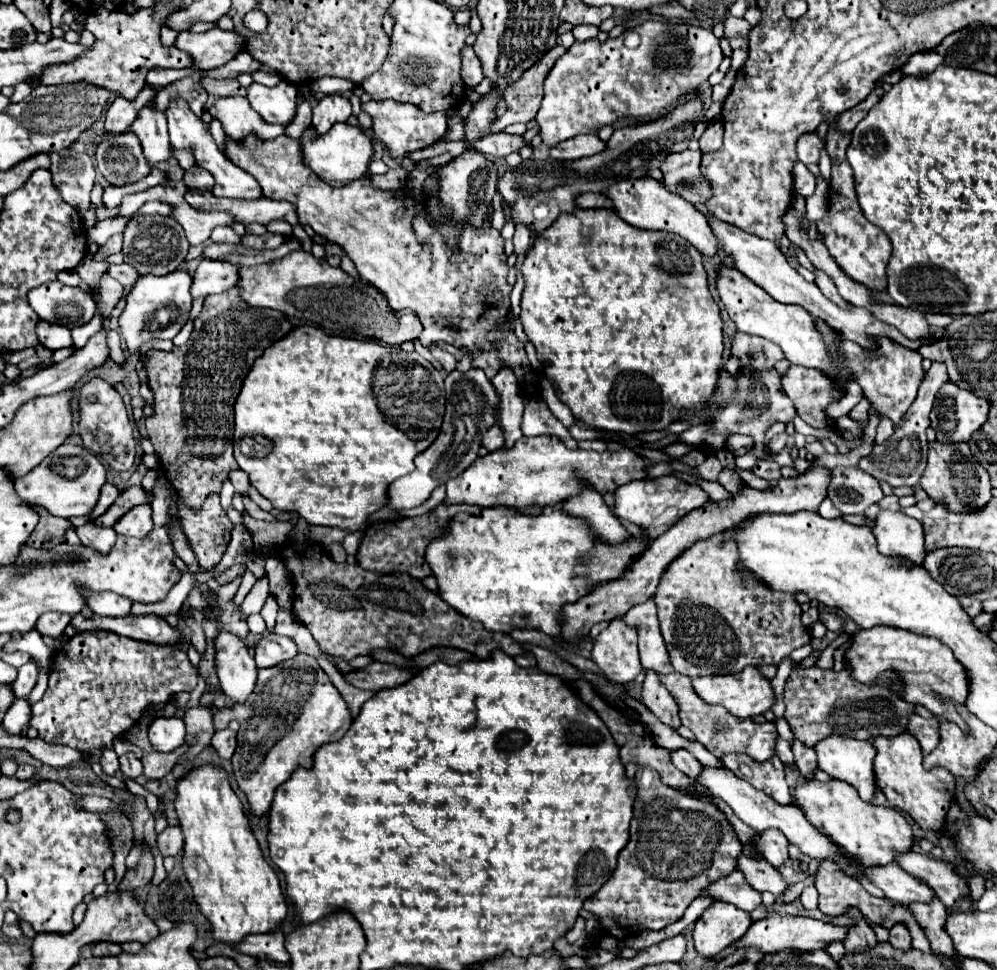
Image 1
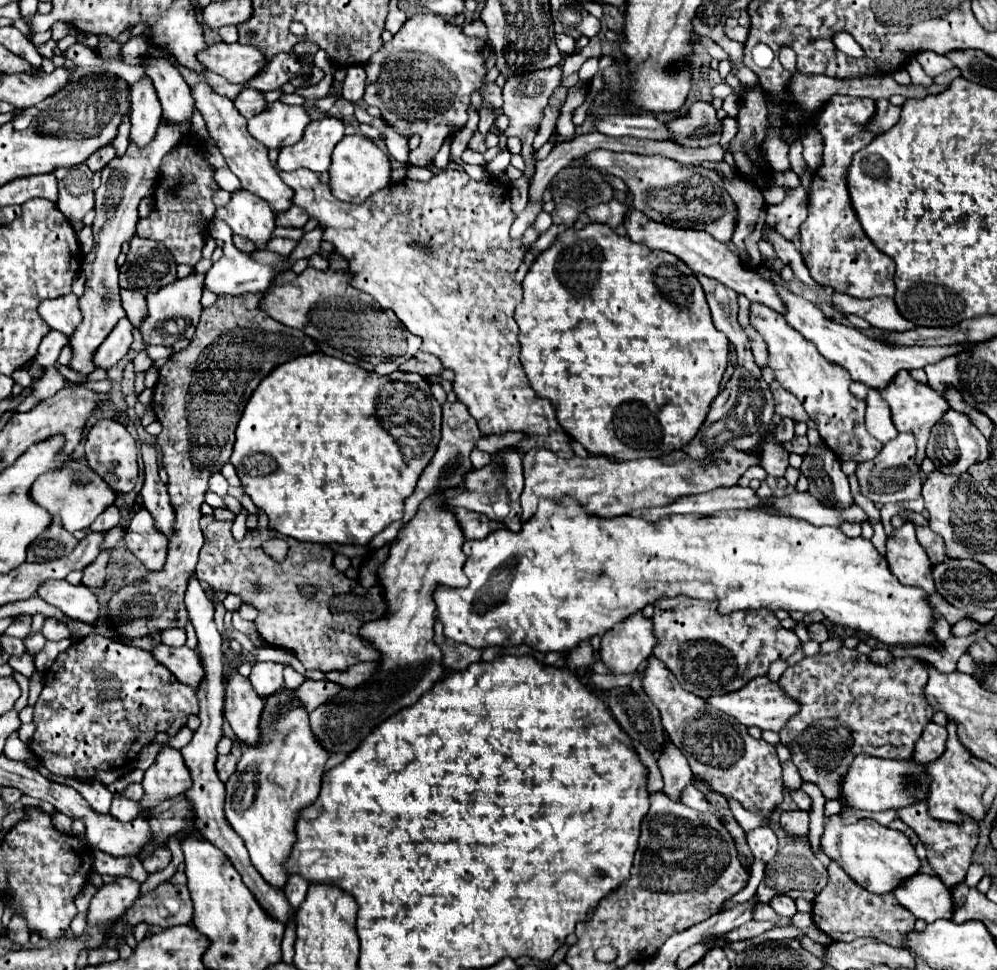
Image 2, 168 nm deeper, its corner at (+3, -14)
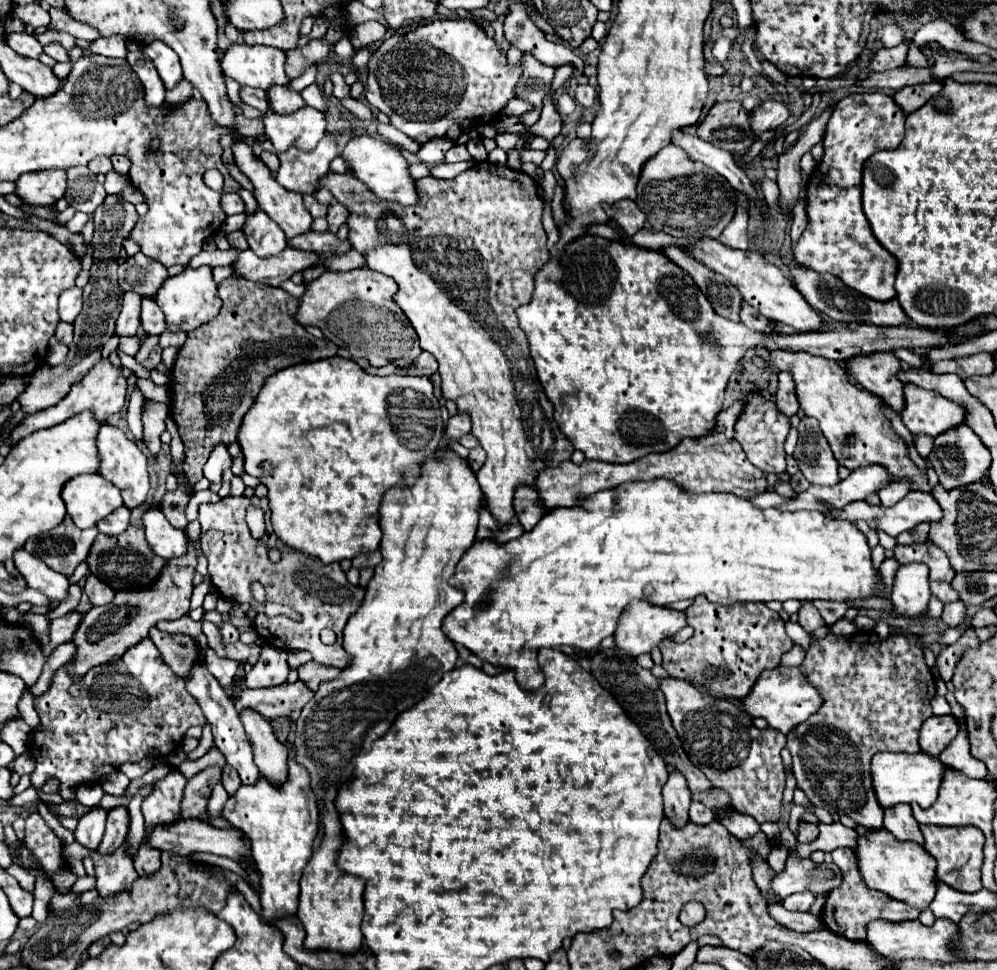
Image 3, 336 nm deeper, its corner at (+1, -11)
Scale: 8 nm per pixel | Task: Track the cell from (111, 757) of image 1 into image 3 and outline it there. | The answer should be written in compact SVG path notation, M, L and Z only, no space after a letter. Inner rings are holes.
M93 806L87 814L83 814L75 830L75 840L91 850L97 850L99 840L103 838L105 832L105 816L107 810L103 810L101 806Z

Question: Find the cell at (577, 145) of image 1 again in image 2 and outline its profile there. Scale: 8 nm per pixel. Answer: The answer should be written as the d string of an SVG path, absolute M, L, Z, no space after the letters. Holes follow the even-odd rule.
M605 149L591 151L581 159L581 163L621 177L633 195L633 209L641 211L649 219L679 229L707 231L721 243L731 241L731 235L737 227L737 205L729 197L723 179L715 171L709 171L701 165L681 165L661 155L613 153Z

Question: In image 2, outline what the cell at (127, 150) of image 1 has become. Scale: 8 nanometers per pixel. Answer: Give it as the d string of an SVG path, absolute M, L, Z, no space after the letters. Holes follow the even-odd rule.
M161 119L161 135L153 139L147 147L139 147L137 143L129 143L127 153L123 157L115 157L105 171L101 171L101 187L95 191L95 221L91 225L93 229L93 251L87 253L83 261L83 273L87 277L85 281L85 293L79 297L79 309L83 313L81 325L71 335L71 363L69 369L89 375L95 371L93 355L97 347L105 341L109 331L117 325L117 319L125 317L125 311L121 307L119 297L119 269L117 269L117 257L121 253L121 245L135 235L135 225L139 221L137 217L137 205L145 197L145 193L153 193L157 183L157 171L161 165L161 159L165 153L179 143L185 129L189 131L189 125L175 125L167 119Z

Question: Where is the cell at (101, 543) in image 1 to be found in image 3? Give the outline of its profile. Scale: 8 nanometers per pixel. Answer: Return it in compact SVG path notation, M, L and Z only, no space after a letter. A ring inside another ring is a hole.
M87 574L83 590L87 592L93 606L109 604L113 600L113 594L115 594L115 590L111 586L107 586L99 576L91 576L91 574Z

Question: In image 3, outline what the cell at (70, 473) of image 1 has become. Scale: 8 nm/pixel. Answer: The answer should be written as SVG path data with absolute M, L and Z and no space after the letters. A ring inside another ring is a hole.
M79 474L63 486L63 502L75 526L91 528L107 514L123 506L119 488L99 474Z

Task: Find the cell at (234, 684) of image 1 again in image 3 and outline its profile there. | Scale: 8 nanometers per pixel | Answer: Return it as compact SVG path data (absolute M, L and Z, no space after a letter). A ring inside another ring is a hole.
M243 708L239 716L245 726L247 738L253 746L253 756L259 772L267 780L279 784L287 778L287 746L279 744L269 720L265 716L259 716L259 712Z

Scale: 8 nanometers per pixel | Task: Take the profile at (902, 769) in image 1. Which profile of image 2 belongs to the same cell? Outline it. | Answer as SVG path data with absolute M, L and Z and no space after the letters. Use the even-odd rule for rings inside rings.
M925 801L903 807L897 813L899 813L899 819L905 825L909 825L917 833L921 843L927 847L927 861L929 861L933 873L947 887L955 887L957 883L963 883L965 875L967 875L967 869L971 865L973 851L975 851L977 841L979 841L979 825L977 825L977 821L965 819L963 825L957 825L957 823L941 823L937 819L929 819L929 811L925 811Z

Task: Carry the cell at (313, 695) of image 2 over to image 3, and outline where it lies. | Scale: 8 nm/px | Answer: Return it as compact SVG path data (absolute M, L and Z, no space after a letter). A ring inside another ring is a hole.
M301 680L293 684L285 682L275 688L243 690L235 700L235 708L237 712L241 712L241 708L253 708L269 720L273 720L273 716L297 716L313 694L315 692L311 692L307 684L301 684Z

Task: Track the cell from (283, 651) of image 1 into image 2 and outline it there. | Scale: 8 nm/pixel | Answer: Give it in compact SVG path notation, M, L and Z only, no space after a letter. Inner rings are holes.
M259 661L253 665L249 681L261 697L273 695L275 691L279 691L283 687L283 665L271 663L271 661L267 661L267 663Z

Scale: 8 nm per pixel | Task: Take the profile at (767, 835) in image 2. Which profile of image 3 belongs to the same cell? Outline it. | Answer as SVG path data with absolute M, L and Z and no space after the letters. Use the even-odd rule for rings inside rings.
M733 812L731 816L723 816L721 824L739 840L749 840L751 836L761 832L761 826L757 820L753 820L751 816L737 814L737 812Z

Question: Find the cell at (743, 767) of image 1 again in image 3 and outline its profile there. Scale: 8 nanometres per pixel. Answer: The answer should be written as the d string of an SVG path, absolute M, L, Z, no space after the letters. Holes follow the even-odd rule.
M805 820L799 822L799 828L797 828L797 840L799 842L813 842L817 838L817 834L819 834L819 830L815 824L805 822Z

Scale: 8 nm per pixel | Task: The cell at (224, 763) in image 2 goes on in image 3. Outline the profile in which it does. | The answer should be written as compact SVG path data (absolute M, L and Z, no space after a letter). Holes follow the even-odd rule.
M225 766L225 768L223 768L221 780L223 780L223 786L225 786L225 790L227 790L229 794L235 794L235 790L241 786L239 774L237 774L235 768L231 768L231 766Z

